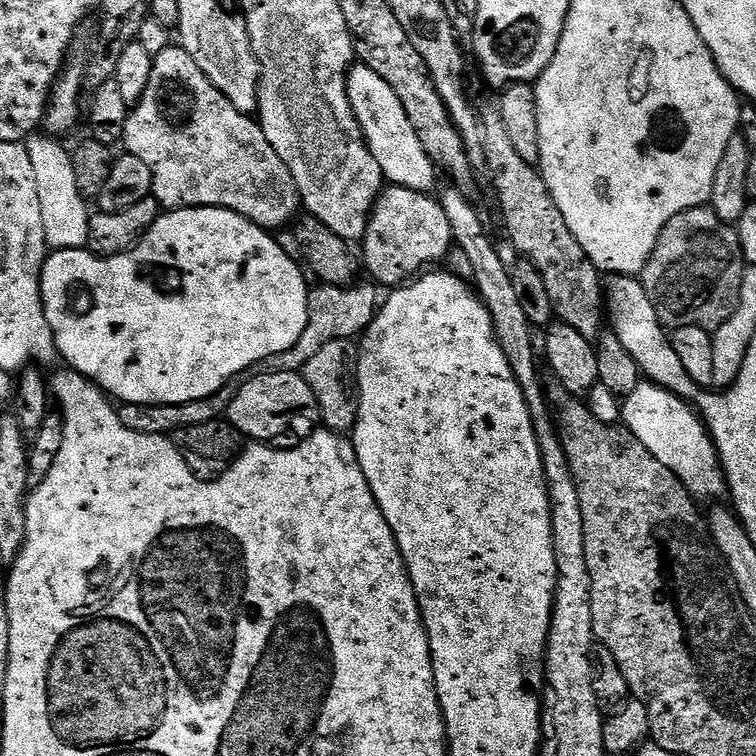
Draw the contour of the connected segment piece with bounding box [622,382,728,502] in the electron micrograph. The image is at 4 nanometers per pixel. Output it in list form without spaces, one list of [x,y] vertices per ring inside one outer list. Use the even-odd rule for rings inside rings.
[[[641,382],[634,394],[623,397],[622,424],[642,442],[642,446],[646,446],[646,450],[650,450],[650,454],[654,454],[654,458],[658,458],[658,462],[662,462],[662,466],[666,466],[666,470],[674,470],[697,501],[716,500],[727,493],[728,482],[716,453],[716,443],[697,410],[682,397],[657,384]]]

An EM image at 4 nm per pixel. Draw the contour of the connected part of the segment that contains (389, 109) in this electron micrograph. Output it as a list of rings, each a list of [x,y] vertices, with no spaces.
[[[357,63],[348,70],[348,97],[364,131],[364,140],[368,143],[370,154],[374,154],[378,166],[382,166],[385,181],[398,188],[431,193],[437,187],[438,170],[432,165],[426,150],[422,150],[422,142],[418,142],[418,134],[414,134],[410,118],[406,118],[406,110],[402,110],[402,102],[398,102],[389,84],[383,78],[378,78],[374,70]]]

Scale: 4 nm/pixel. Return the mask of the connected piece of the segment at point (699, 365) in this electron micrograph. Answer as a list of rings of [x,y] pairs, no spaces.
[[[711,206],[691,208],[682,214],[674,214],[674,218],[666,222],[662,234],[658,234],[658,242],[650,258],[644,263],[642,281],[657,312],[657,318],[665,329],[680,328],[670,336],[674,351],[690,378],[706,389],[711,389],[714,385],[712,333],[718,326],[722,326],[722,322],[726,322],[726,318],[730,318],[730,314],[734,314],[738,306],[738,294],[742,294],[742,274],[745,267],[742,246],[738,242],[735,227],[722,222],[722,218],[714,214]]]

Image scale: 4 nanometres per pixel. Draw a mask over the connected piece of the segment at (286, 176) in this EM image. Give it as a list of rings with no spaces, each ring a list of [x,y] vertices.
[[[169,46],[154,56],[146,94],[142,94],[136,107],[128,113],[122,144],[128,147],[125,148],[127,155],[142,158],[142,162],[150,166],[152,195],[161,209],[225,208],[269,230],[291,225],[301,211],[298,186],[286,162],[282,162],[274,146],[266,142],[259,123],[249,113],[236,109],[230,98],[213,86],[183,46]]]

